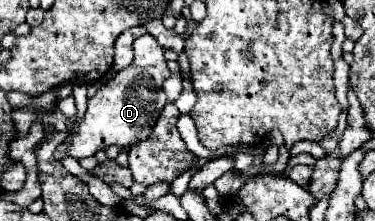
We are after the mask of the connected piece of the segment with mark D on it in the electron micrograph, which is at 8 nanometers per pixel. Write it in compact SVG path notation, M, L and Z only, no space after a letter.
M151 35L135 39L133 51L135 51L133 63L127 69L119 71L117 77L113 77L109 83L101 85L97 93L89 99L87 113L79 121L75 133L71 133L69 143L61 143L55 149L53 153L55 161L61 161L63 157L73 157L79 161L85 157L93 157L97 151L107 149L111 145L129 149L149 137L161 109L167 103L167 95L163 93L161 85L171 73L163 57L165 49Z

